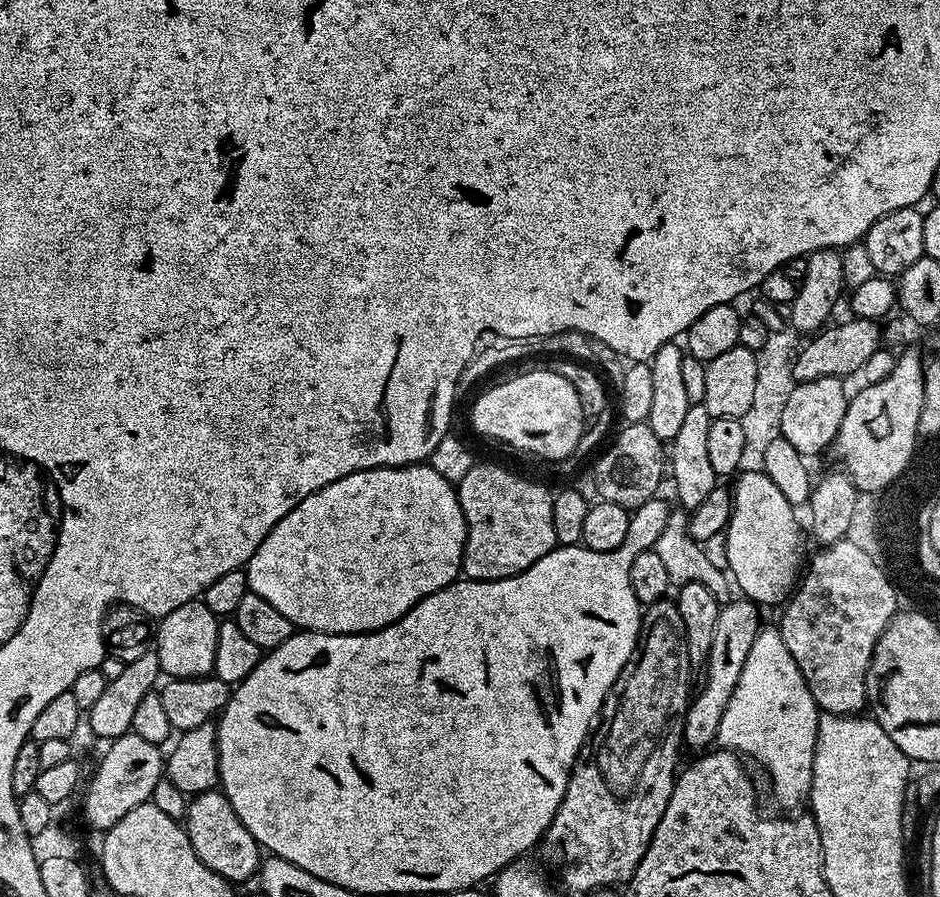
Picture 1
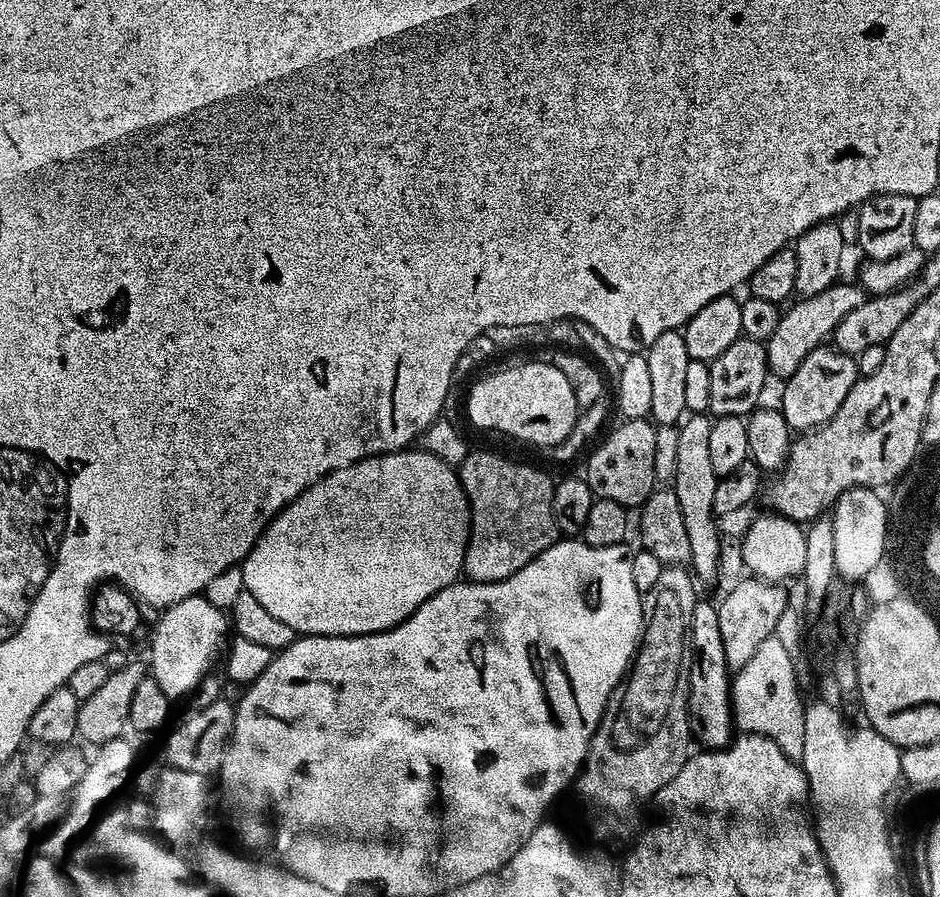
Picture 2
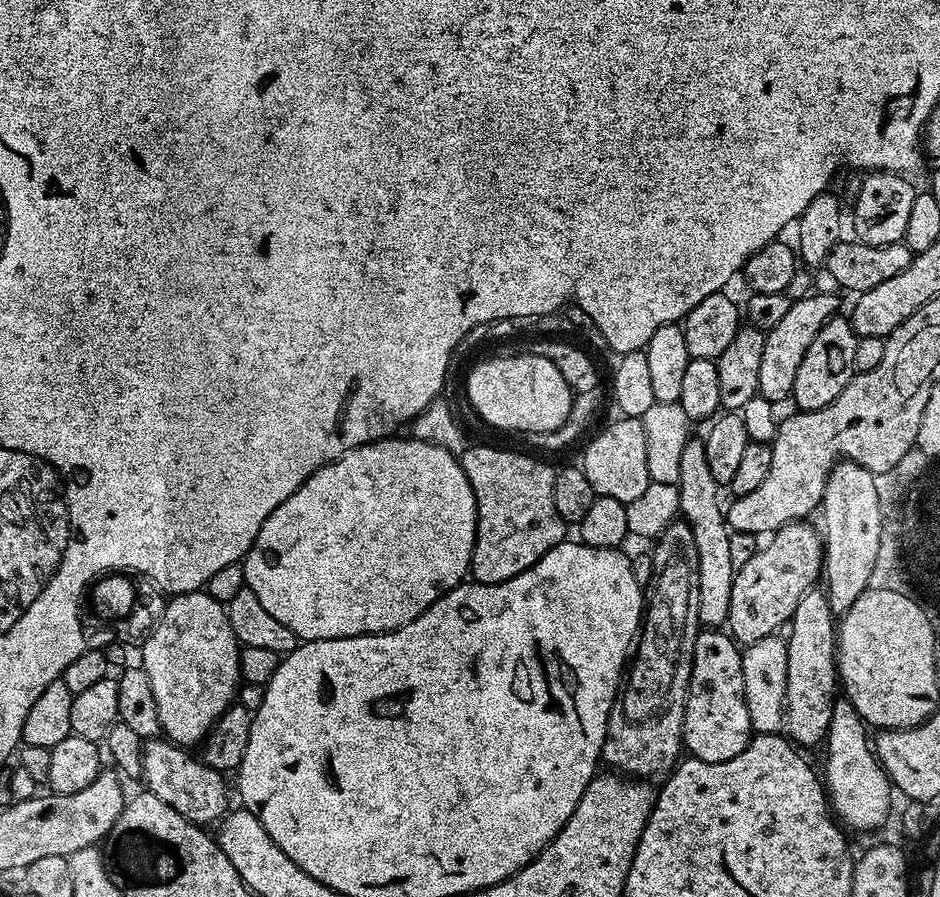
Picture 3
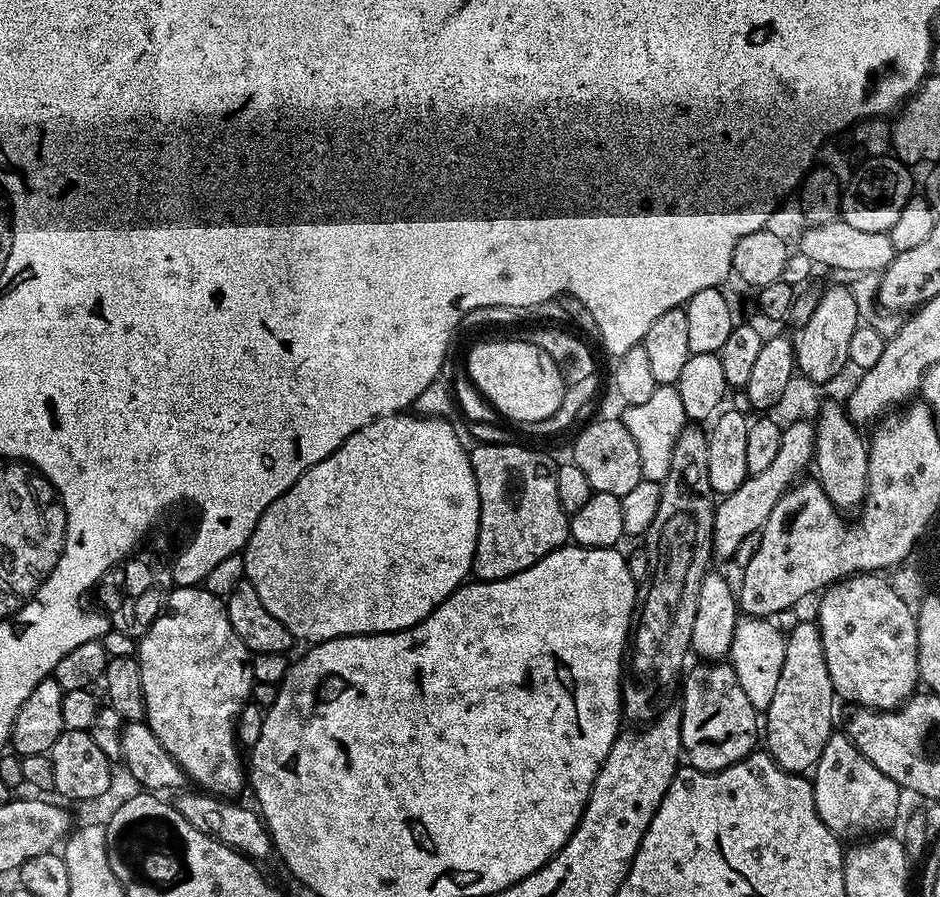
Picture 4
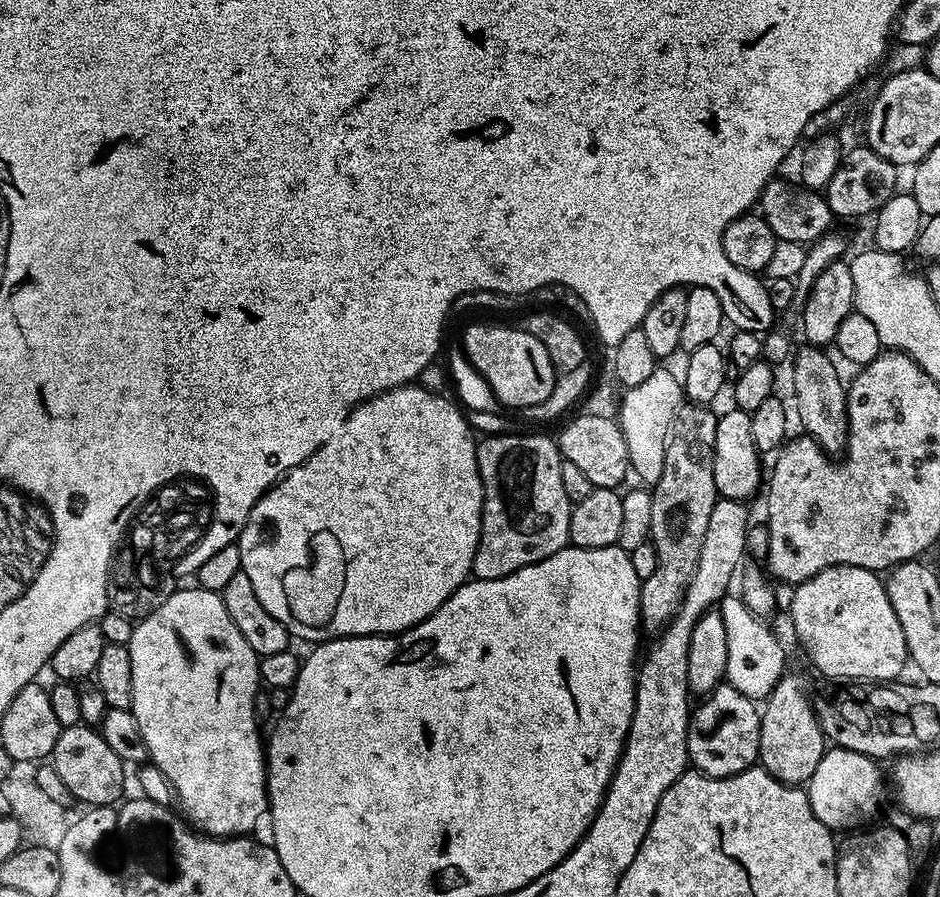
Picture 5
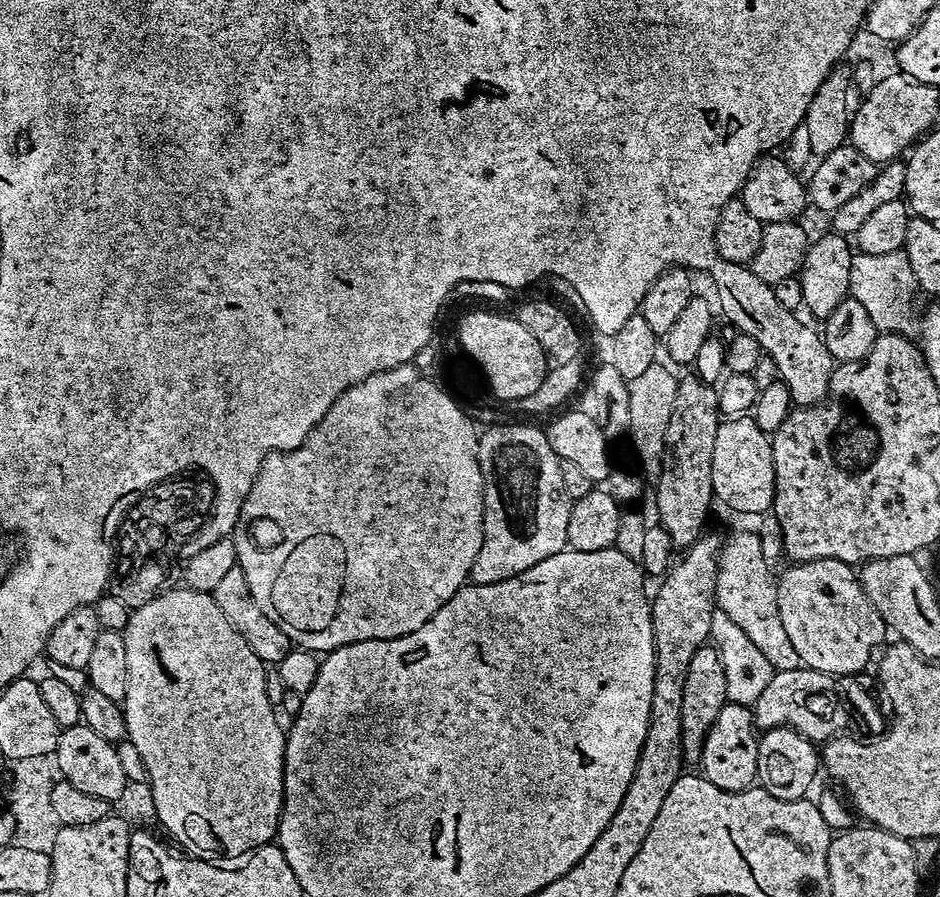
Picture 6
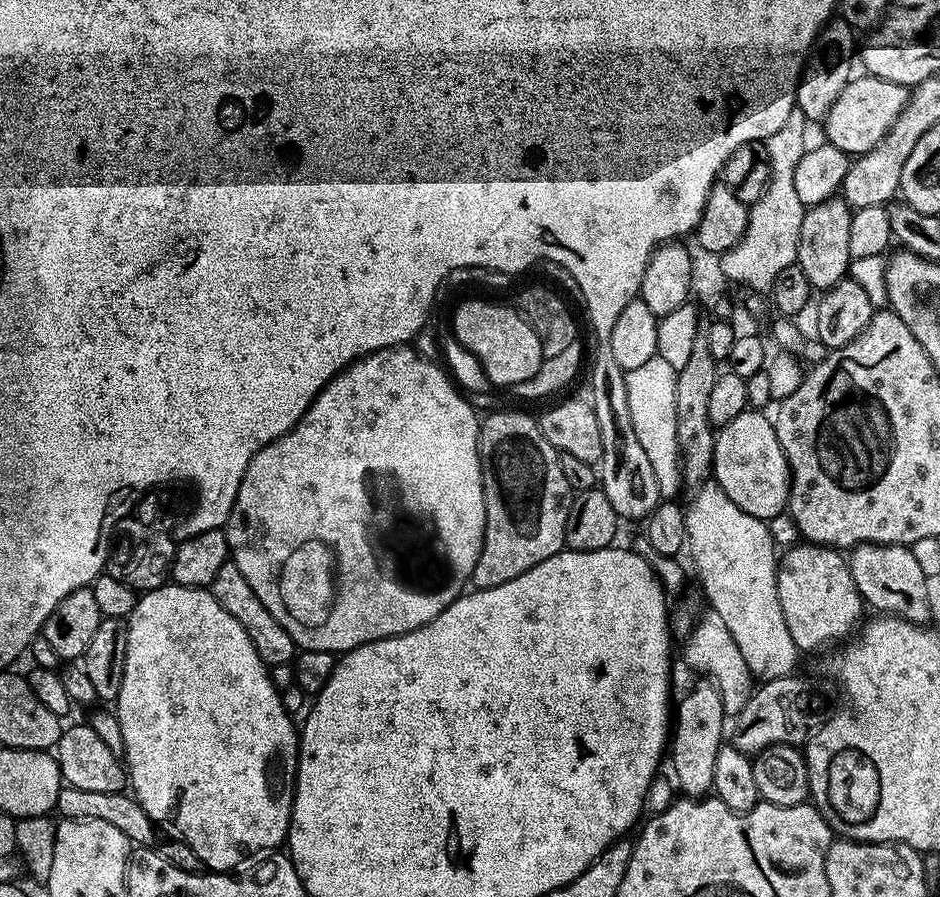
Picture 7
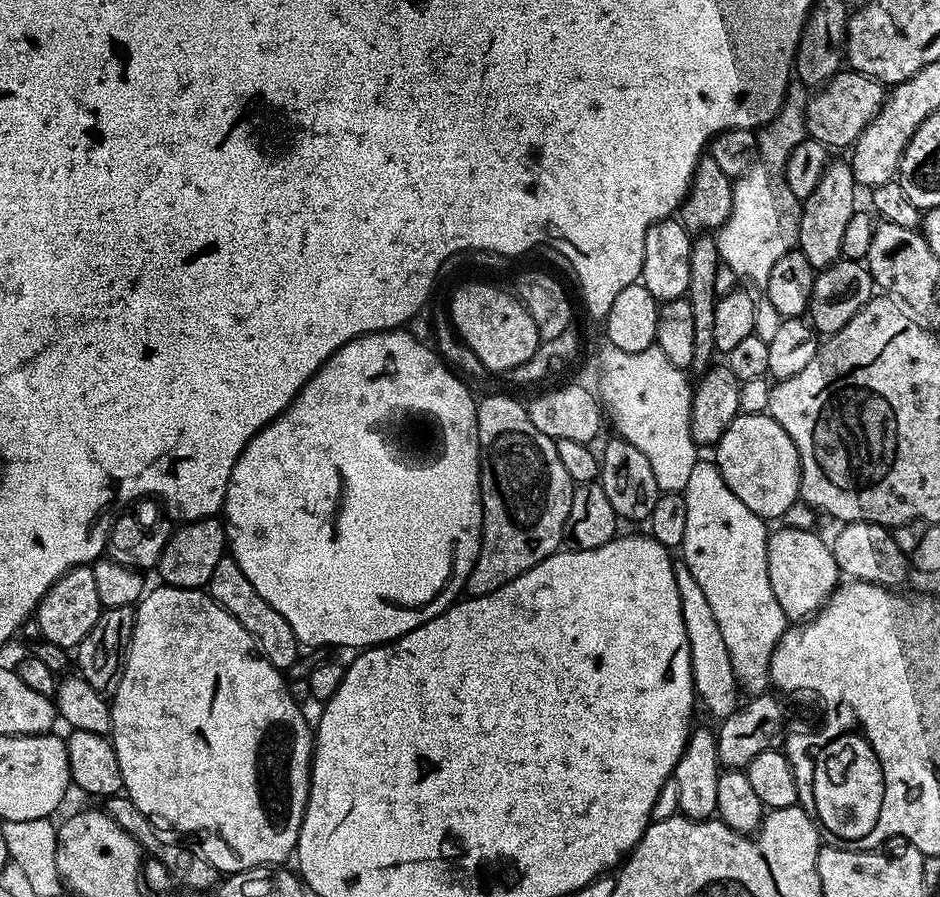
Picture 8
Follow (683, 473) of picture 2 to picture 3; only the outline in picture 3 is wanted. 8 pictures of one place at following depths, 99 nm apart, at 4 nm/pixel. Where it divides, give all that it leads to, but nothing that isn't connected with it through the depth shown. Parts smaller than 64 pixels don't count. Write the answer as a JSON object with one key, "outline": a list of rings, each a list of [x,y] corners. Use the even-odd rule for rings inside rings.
{"outline":[[[689,438],[682,450],[682,463],[678,469],[680,489],[679,515],[688,521],[698,546],[698,618],[701,625],[720,626],[730,614],[730,590],[736,577],[736,568],[730,562],[730,538],[725,509],[720,508],[721,485],[717,484],[710,462],[706,462],[703,439]]]}

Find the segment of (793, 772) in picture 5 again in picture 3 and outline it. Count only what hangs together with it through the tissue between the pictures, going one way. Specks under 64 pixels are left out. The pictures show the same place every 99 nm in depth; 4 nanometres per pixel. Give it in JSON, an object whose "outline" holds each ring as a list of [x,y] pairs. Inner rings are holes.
{"outline":[[[815,588],[807,592],[795,607],[787,629],[786,694],[784,695],[784,726],[787,739],[797,746],[816,744],[825,739],[830,726],[830,714],[838,699],[836,671],[837,621],[828,594]]]}

